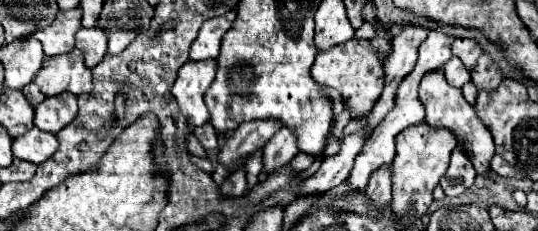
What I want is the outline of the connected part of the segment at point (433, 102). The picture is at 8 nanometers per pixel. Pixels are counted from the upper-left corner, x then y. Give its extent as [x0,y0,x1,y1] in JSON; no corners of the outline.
[419,71,495,177]

